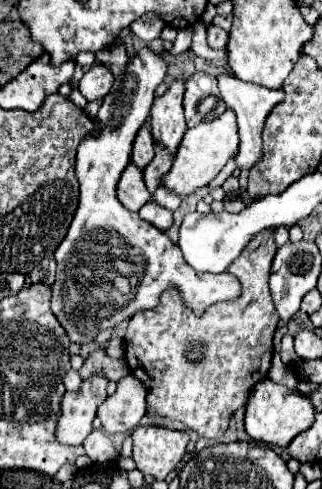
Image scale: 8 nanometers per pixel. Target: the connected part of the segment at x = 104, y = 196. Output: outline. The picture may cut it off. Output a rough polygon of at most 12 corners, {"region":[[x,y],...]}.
{"region":[[141,50],[77,148],[79,206],[51,310],[89,344],[177,290],[201,316],[225,272],[123,208],[117,180],[163,82]]}

